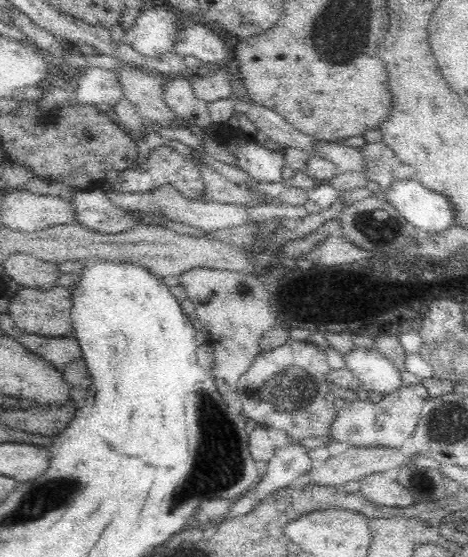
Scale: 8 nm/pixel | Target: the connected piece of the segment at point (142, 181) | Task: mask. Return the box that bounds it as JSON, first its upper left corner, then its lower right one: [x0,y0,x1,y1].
[114,146,206,198]

